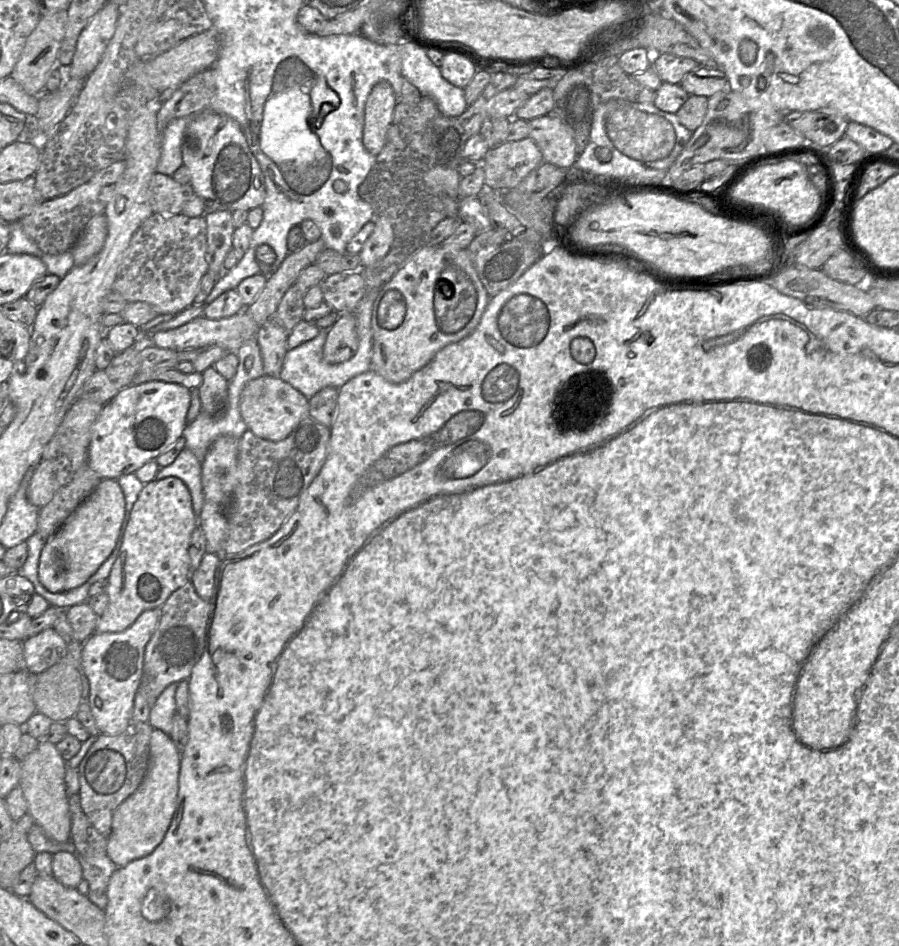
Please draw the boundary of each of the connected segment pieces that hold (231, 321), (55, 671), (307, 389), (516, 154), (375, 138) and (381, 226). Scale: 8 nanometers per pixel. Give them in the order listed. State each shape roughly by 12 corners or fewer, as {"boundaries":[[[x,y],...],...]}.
{"boundaries":[[[245,307],[229,317],[199,316],[152,334],[175,351],[218,346],[236,352],[260,326]],[[71,656],[36,675],[36,712],[75,717],[81,672]],[[367,290],[354,311],[358,348],[325,361],[329,329],[287,350],[280,379],[309,400],[371,370],[371,318],[380,290]],[[529,137],[491,147],[485,189],[513,189],[542,163]],[[389,82],[374,85],[365,104],[363,145],[383,149],[397,97]],[[375,216],[358,254],[361,266],[383,259],[393,242],[390,219]]]}

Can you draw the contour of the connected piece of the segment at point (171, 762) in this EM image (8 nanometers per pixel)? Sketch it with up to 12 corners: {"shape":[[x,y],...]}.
{"shape":[[153,729],[145,778],[116,809],[107,856],[151,854],[177,809],[181,753]]}

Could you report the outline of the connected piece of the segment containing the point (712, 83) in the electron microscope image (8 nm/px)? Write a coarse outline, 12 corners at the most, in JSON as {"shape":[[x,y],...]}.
{"shape":[[698,66],[680,85],[689,95],[711,97],[726,90],[720,69]]}

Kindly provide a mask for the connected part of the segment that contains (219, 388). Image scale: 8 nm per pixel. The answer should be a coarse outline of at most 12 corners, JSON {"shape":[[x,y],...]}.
{"shape":[[214,366],[201,374],[201,411],[220,418],[228,409],[228,380]]}

